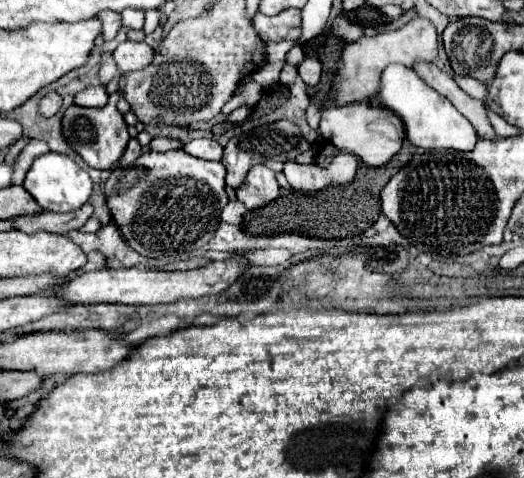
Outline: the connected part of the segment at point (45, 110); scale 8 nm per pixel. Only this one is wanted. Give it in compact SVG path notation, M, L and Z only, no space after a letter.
M49 92L43 96L41 104L39 104L39 110L43 116L53 116L61 110L61 104L63 104L63 98L57 94L57 92Z

